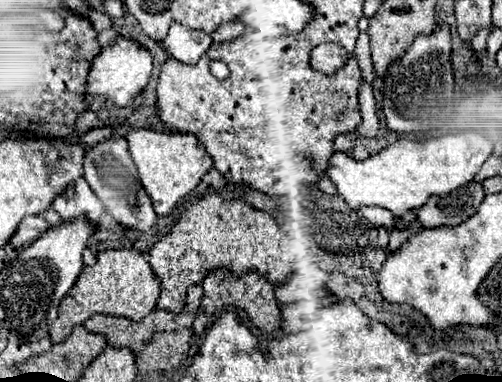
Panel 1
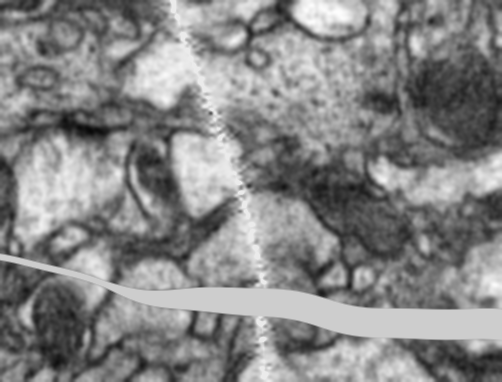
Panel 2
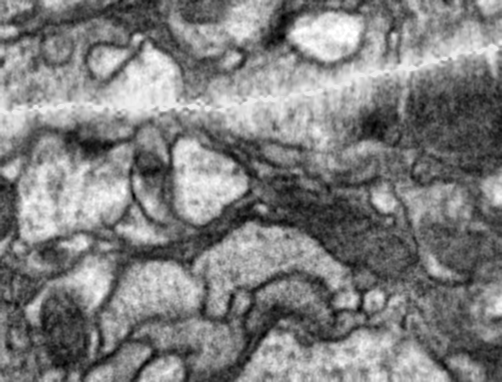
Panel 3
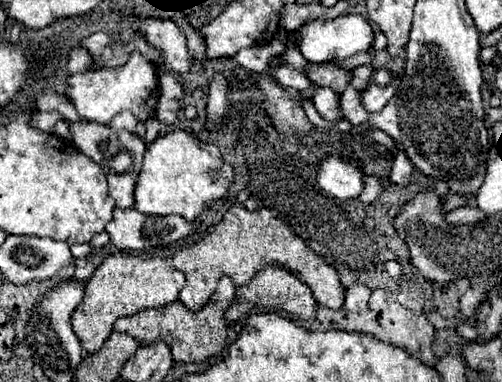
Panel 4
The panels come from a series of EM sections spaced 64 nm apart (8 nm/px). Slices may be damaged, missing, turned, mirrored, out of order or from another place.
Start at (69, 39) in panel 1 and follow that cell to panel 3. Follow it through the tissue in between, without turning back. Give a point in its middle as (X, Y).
(1, 70)

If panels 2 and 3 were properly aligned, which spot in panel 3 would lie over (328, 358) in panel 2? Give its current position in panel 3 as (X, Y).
(344, 351)

